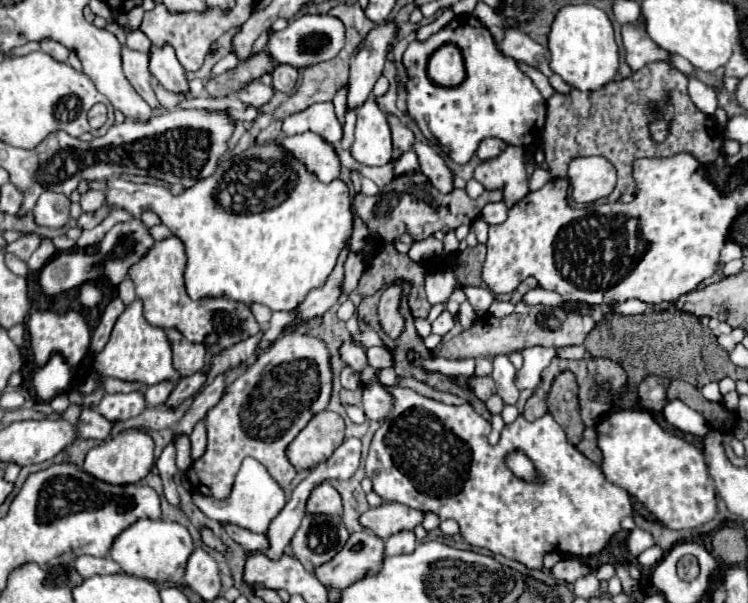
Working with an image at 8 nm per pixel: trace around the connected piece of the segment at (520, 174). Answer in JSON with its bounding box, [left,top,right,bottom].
[475,147,527,207]

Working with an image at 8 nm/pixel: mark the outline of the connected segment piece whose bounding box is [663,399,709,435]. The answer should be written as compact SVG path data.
M673 399L665 405L663 417L667 423L671 423L673 427L677 427L685 433L705 435L709 431L709 427L705 429L705 419L701 415L697 415L697 411L689 409L685 403L681 403L679 399Z

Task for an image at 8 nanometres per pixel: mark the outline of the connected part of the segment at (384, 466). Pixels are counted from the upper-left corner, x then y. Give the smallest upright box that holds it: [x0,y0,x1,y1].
[365,385,631,569]

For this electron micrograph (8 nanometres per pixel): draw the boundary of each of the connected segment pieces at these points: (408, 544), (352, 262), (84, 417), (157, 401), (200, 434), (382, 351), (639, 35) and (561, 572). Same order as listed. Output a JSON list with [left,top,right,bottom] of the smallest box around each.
[[385,531,417,555],[341,251,367,295],[75,407,111,441],[145,381,175,405],[191,419,207,459],[367,347,393,369],[623,23,669,71],[551,557,591,583]]

